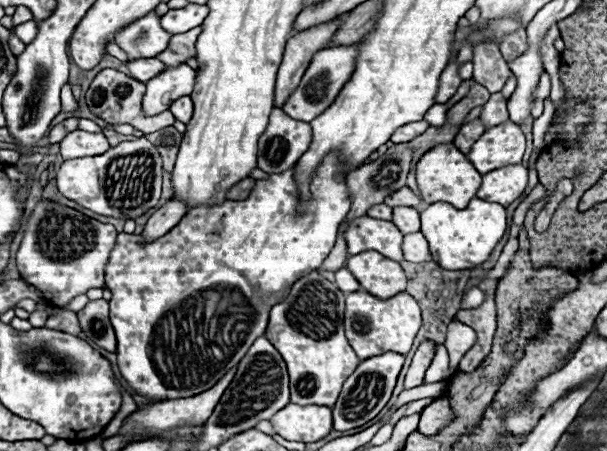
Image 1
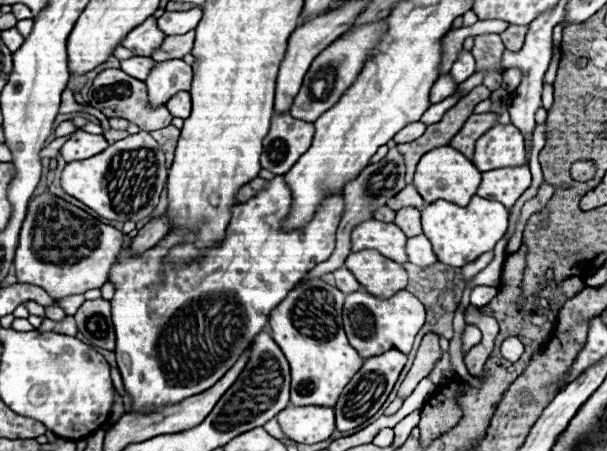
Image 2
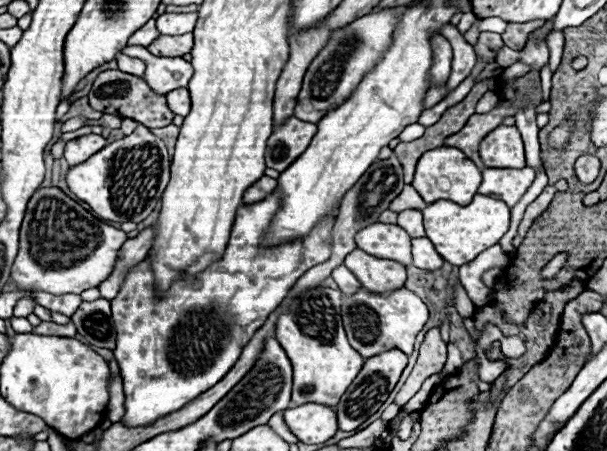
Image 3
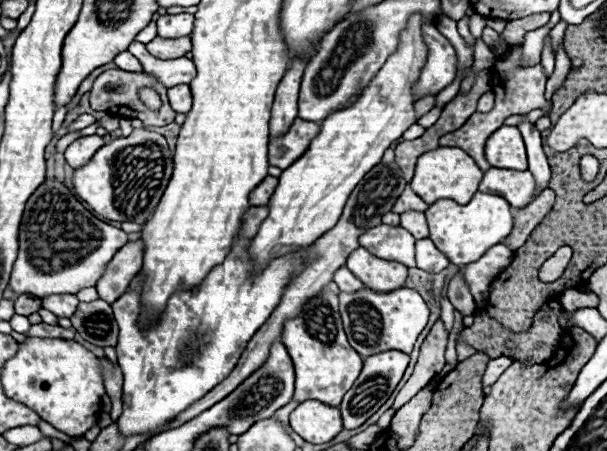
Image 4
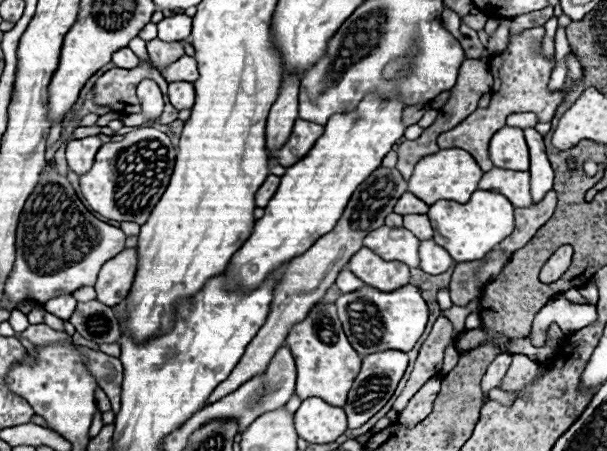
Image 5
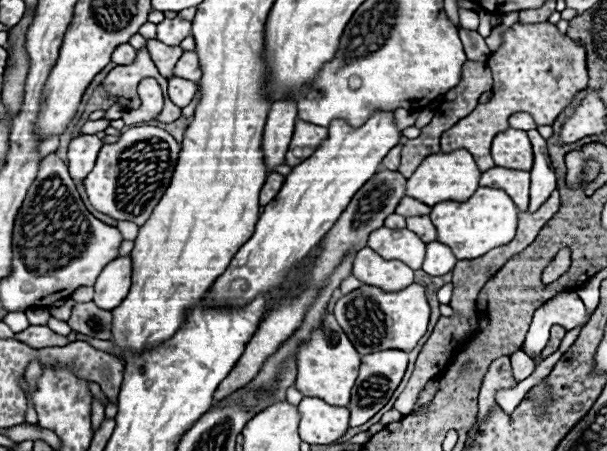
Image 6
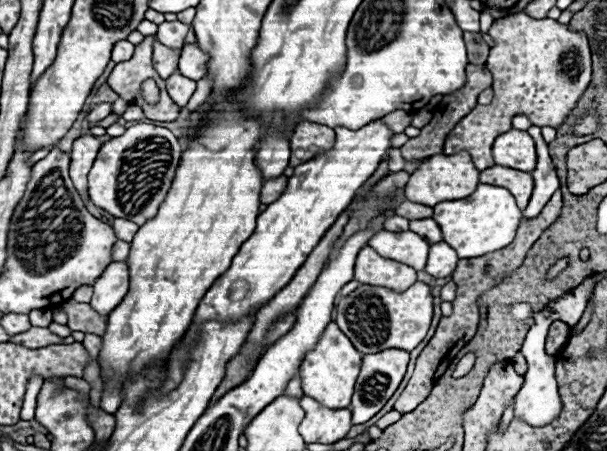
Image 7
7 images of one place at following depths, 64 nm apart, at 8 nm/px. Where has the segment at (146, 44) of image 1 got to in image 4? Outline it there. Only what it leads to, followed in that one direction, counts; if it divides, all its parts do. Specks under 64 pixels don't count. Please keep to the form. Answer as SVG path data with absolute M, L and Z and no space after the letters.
M150 22L150 24L148 24L144 30L140 30L140 32L138 32L136 42L148 44L148 42L152 42L156 36L158 36L158 34L156 34L156 22Z

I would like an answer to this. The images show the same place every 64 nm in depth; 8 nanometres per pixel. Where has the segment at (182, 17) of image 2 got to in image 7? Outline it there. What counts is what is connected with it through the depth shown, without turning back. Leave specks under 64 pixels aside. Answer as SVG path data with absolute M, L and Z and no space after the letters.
M162 22L158 24L158 42L162 42L164 46L170 46L170 48L182 48L184 44L184 38L190 30L190 24L184 24L184 22Z

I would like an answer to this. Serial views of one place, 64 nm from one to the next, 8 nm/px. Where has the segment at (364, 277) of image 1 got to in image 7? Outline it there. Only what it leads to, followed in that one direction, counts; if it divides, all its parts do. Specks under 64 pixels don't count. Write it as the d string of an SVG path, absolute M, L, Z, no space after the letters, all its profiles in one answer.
M364 246L356 258L354 280L360 284L384 286L388 290L402 292L416 282L416 270L402 262L382 258L370 246Z

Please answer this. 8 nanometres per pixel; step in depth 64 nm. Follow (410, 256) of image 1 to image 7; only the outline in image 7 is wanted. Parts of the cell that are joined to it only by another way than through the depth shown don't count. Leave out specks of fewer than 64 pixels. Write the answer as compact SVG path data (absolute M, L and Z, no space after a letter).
M438 242L438 244L430 246L430 254L428 254L428 262L426 262L424 270L434 278L444 278L454 272L456 264L458 264L458 258L456 258L454 250L450 246L446 246L444 242Z

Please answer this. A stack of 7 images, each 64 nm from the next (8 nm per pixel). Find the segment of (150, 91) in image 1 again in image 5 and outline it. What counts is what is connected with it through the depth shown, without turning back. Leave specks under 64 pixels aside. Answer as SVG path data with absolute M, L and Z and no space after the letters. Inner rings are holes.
M138 36L134 38L134 40L130 40L130 44L128 44L128 48L140 58L140 60L144 60L144 62L148 62L152 68L154 68L154 64L150 62L150 58L148 58L148 52L146 52L146 42L142 42ZM182 56L176 62L168 64L166 68L160 70L162 78L170 84L170 82L194 82L198 78L198 70L196 70L196 60L192 56Z

